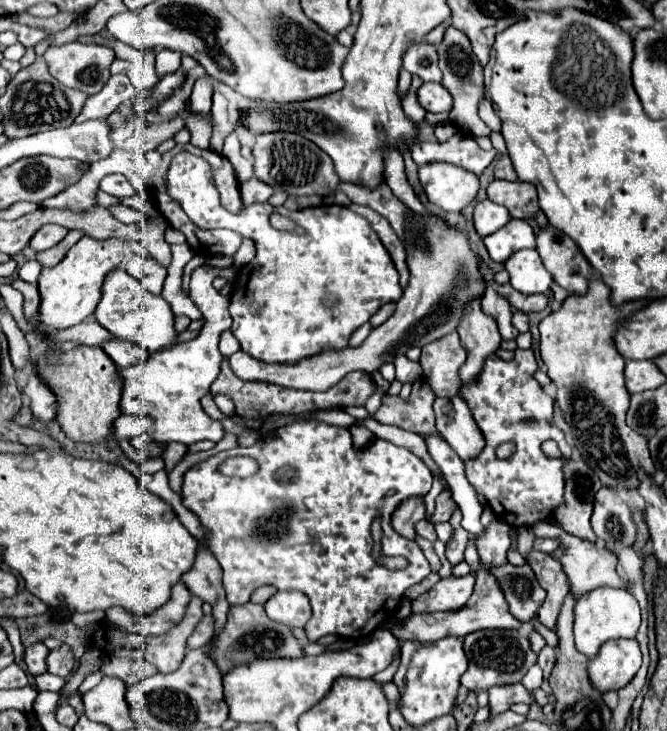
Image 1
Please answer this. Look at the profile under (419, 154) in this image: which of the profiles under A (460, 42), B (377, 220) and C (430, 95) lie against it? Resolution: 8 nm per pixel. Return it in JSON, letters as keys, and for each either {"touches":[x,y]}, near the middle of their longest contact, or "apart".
{"A":{"touches":[467,133]},"B":"apart","C":"apart"}

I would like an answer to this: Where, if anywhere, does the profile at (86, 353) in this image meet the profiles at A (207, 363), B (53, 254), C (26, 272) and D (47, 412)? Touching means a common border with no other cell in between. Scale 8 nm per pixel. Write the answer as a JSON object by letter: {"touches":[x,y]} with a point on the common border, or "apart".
{"A":{"touches":[121,390]},"B":"apart","C":{"touches":[26,281]},"D":{"touches":[49,388]}}

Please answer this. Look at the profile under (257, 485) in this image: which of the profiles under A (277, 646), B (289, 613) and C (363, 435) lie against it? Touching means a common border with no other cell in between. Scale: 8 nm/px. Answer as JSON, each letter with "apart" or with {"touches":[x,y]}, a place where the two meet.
{"A":{"touches":[239,604]},"B":{"touches":[306,597]},"C":{"touches":[352,441]}}

